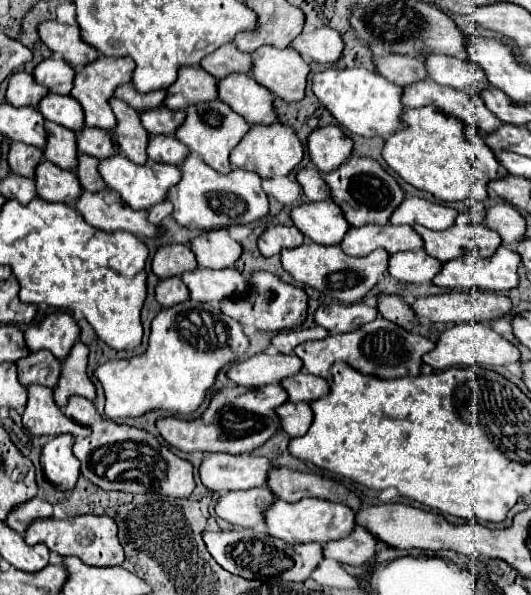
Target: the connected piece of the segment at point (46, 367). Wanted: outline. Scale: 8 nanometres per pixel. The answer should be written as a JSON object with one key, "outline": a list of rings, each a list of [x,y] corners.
{"outline":[[[46,349],[30,353],[26,359],[18,359],[18,381],[28,387],[32,383],[56,387],[60,377],[60,361],[54,359],[54,355]]]}

